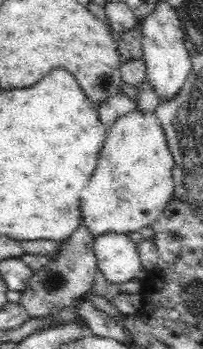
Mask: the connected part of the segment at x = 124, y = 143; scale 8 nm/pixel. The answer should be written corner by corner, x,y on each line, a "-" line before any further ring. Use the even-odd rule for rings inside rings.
132,111
116,119
107,130
102,153
94,169
94,177
90,177
88,197
86,199
82,197
82,225
88,230
90,236
96,238
106,233
131,236
138,234
144,227
151,227
174,193
175,183
170,171
174,164
165,140
165,132
156,125
154,117

